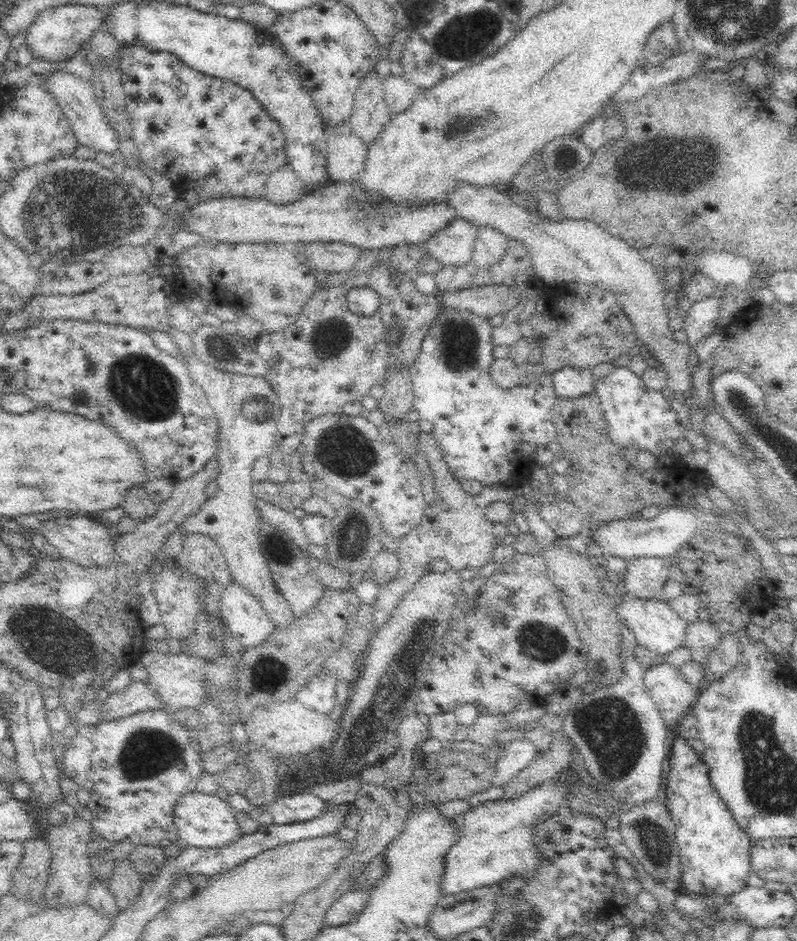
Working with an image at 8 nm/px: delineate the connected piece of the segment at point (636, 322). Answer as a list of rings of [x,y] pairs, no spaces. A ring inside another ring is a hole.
[[[464,183],[453,190],[448,202],[455,208],[457,217],[467,220],[475,227],[490,227],[509,239],[522,243],[527,249],[530,264],[534,267],[535,278],[545,288],[574,282],[611,290],[631,321],[639,343],[650,347],[649,360],[666,371],[667,388],[690,405],[693,350],[686,342],[678,343],[674,340],[673,332],[668,328],[663,286],[656,276],[659,263],[640,256],[636,249],[602,230],[593,220],[563,217],[560,221],[554,221],[542,216],[536,217],[527,207],[513,203],[510,192],[504,188]]]

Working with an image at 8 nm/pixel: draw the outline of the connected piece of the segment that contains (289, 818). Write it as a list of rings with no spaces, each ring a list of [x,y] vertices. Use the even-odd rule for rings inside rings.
[[[228,793],[226,802],[236,812],[243,812],[259,826],[283,825],[309,821],[322,816],[324,800],[312,794],[282,795],[268,806],[250,804],[243,794]]]

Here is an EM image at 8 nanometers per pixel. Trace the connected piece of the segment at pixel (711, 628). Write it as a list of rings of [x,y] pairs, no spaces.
[[[710,621],[687,623],[687,631],[683,644],[690,648],[694,661],[705,664],[714,647],[720,642],[723,634]]]

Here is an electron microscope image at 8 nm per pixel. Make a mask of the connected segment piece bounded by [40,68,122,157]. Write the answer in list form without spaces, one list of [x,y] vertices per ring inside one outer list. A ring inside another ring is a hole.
[[[57,68],[40,73],[40,75],[42,75],[42,85],[50,95],[54,95],[54,98],[56,98],[57,104],[69,121],[79,144],[89,146],[101,157],[110,154],[117,155],[122,137],[110,125],[110,121],[105,119],[102,107],[98,104],[94,94],[91,81],[84,80],[73,72],[66,72]]]

